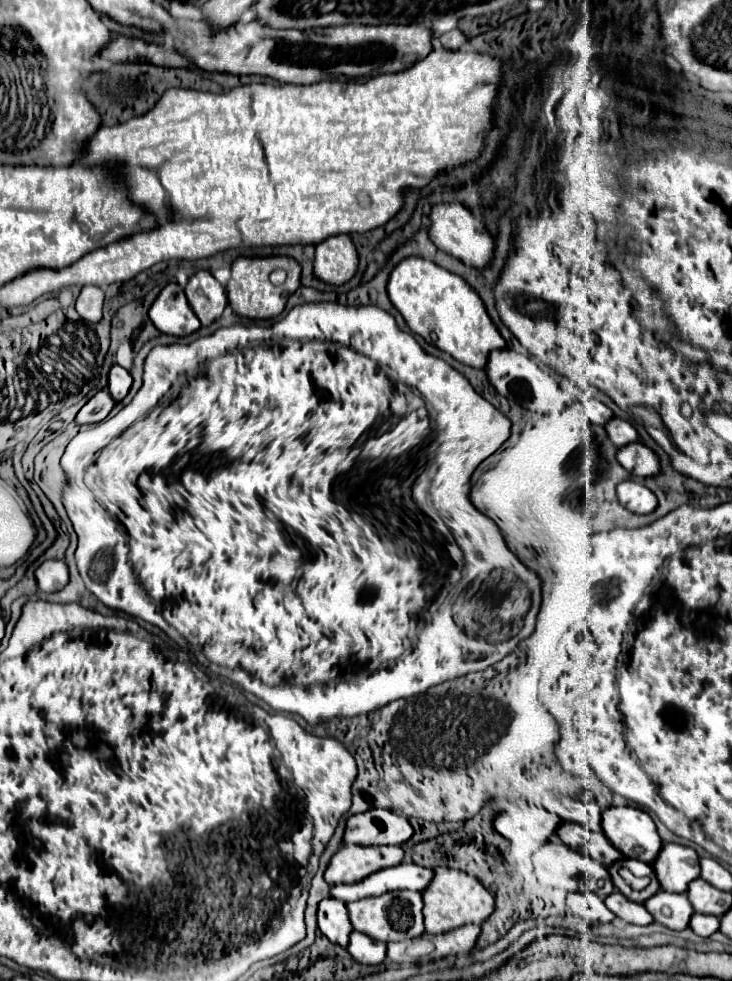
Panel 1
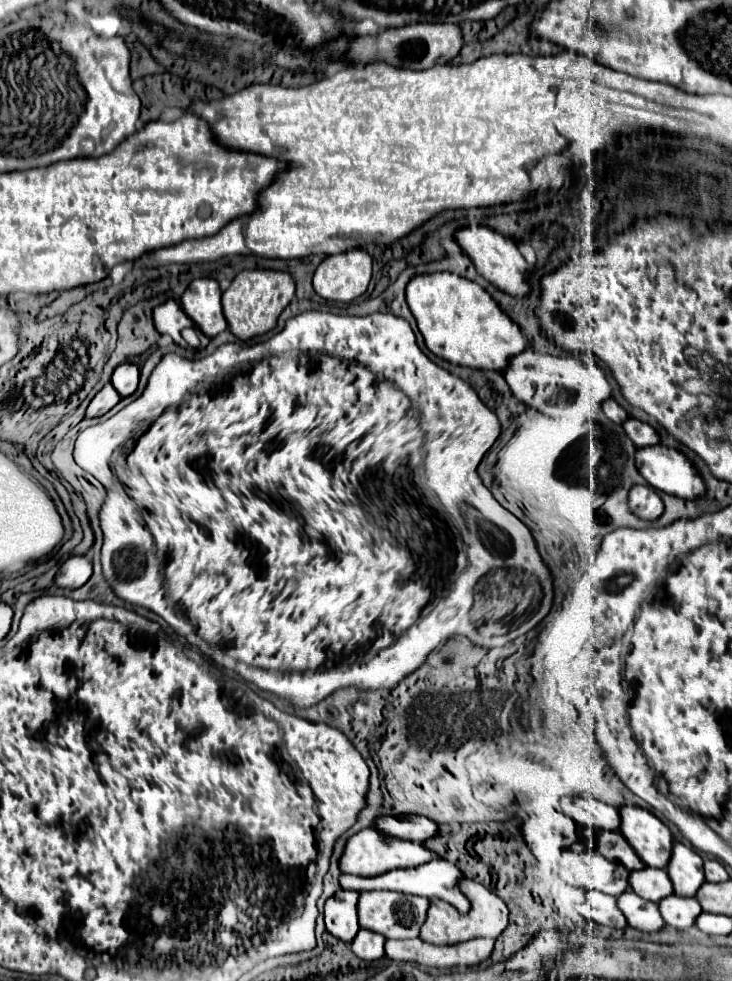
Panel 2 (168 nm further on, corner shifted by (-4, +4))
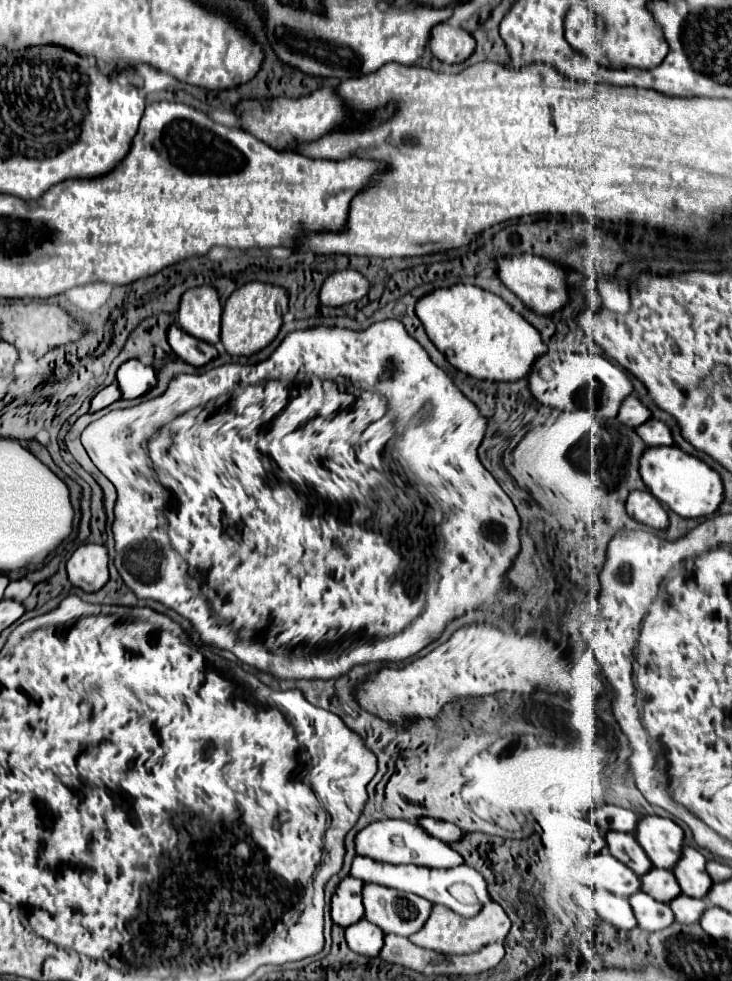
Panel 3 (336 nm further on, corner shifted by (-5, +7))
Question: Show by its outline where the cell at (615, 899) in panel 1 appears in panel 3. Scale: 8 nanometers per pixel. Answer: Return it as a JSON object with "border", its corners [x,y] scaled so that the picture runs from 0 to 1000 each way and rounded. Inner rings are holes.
{"border":[[[877,908],[861,914],[861,925],[869,933],[872,945],[880,949],[902,949],[921,941],[921,933],[915,931],[915,925],[910,920],[893,918],[891,914],[885,914]]]}

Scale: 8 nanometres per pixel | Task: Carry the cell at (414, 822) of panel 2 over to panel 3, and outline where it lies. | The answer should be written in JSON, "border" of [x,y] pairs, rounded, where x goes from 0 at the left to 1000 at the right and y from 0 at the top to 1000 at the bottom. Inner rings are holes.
{"border":[[[574,833],[568,837],[582,849],[593,851],[596,855],[607,857],[607,859],[615,859],[615,857],[623,857],[631,853],[631,845],[617,841],[617,839],[609,839],[609,837],[601,837],[601,835],[590,835],[590,833]]]}

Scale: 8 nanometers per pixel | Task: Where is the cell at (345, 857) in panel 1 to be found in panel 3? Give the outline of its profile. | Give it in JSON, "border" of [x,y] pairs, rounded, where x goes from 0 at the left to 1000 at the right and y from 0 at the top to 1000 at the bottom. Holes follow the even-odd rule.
{"border":[[[527,835],[527,837],[511,837],[500,841],[489,851],[486,851],[486,870],[495,874],[505,874],[519,880],[538,880],[538,882],[577,882],[577,884],[620,884],[634,880],[631,874],[615,865],[612,859],[598,857],[587,853],[585,849],[577,847],[574,841],[563,837],[546,837],[546,835]]]}

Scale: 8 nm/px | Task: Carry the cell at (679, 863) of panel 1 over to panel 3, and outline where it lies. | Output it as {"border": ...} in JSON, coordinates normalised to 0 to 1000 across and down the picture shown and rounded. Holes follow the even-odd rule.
{"border":[[[937,861],[929,878],[918,886],[918,890],[923,892],[923,898],[926,898],[934,912],[959,916],[967,910],[973,896],[964,890],[962,882],[964,882],[964,876],[948,863]]]}

